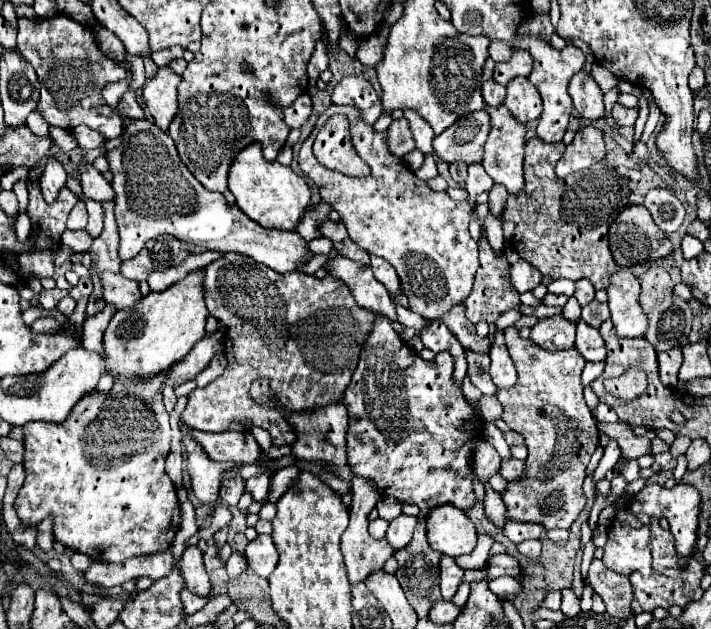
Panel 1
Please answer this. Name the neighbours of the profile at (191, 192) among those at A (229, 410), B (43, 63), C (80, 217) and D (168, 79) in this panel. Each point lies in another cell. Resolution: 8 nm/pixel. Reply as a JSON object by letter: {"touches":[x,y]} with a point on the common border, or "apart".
{"A":{"touches":[261,263]},"B":{"touches":[109,105]},"C":"apart","D":{"touches":[159,127]}}

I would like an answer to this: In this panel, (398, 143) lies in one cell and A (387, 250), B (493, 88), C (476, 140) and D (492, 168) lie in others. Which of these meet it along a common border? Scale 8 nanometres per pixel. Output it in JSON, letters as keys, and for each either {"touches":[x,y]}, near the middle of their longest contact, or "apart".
{"A":{"touches":[389,147]},"B":"apart","C":"apart","D":"apart"}

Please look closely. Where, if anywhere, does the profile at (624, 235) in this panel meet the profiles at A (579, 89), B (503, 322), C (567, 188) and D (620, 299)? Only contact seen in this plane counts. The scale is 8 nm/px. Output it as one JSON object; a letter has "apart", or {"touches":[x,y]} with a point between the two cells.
{"A":"apart","B":"apart","C":{"touches":[607,236]},"D":{"touches":[622,266]}}

